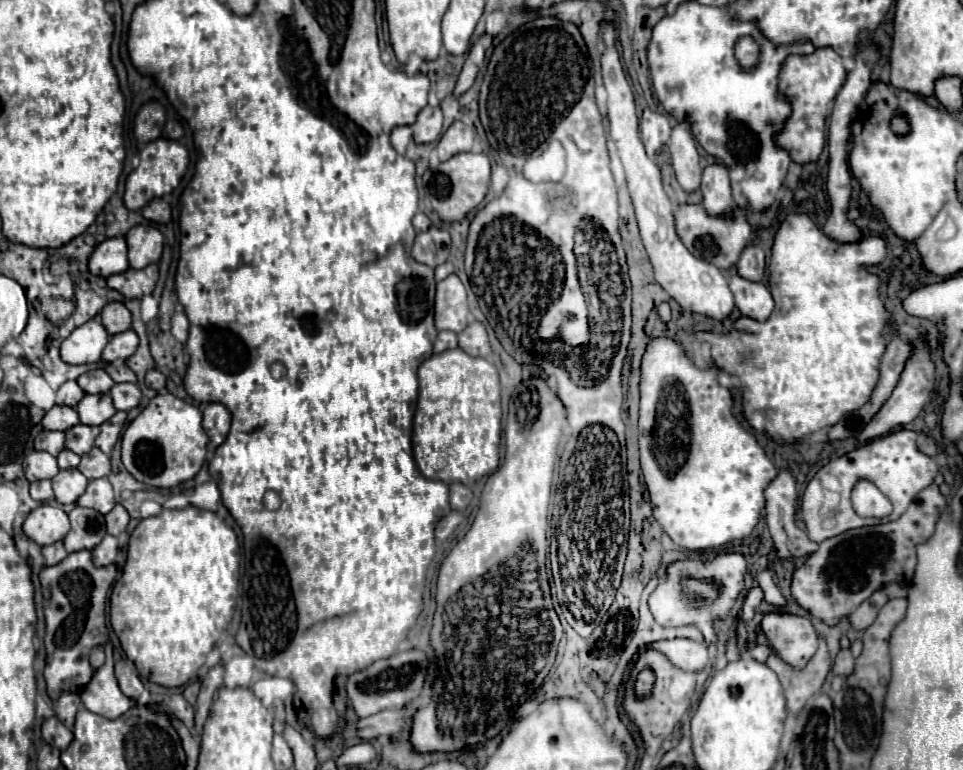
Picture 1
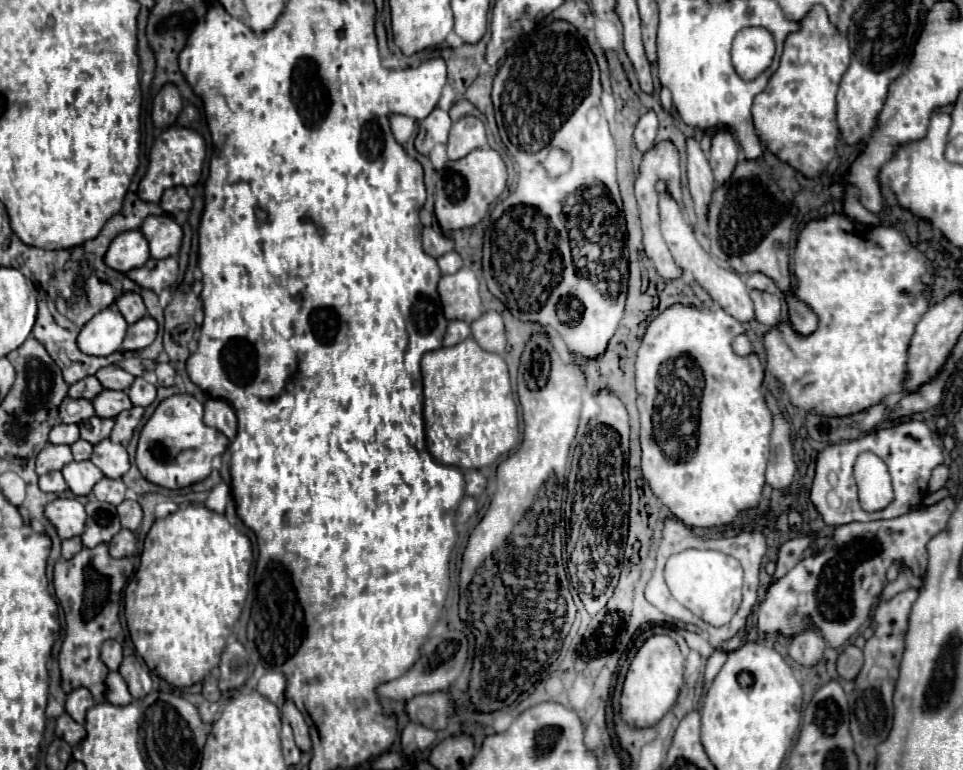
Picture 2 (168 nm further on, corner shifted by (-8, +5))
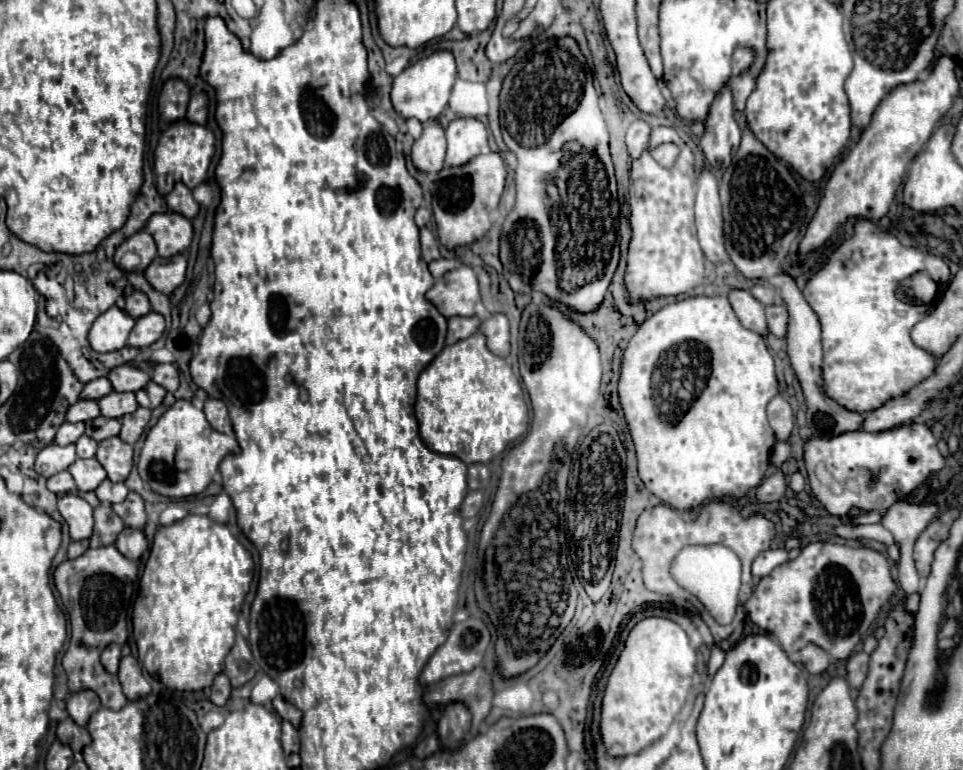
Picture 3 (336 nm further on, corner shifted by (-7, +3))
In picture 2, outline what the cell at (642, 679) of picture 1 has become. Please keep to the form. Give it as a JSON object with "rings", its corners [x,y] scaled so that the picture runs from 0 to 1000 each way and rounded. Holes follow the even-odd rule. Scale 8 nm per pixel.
{"rings":[[[677,826],[660,847],[646,894],[646,932],[656,943],[681,940],[702,912],[710,886],[710,855],[696,826]]]}

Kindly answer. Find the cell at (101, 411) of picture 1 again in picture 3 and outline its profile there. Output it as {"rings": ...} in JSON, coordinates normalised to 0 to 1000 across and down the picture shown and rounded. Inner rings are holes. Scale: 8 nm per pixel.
{"rings":[[[115,509],[103,519],[105,538],[111,543],[126,543],[134,535],[140,535],[142,527],[144,525],[140,519],[140,509],[128,509],[128,512]]]}

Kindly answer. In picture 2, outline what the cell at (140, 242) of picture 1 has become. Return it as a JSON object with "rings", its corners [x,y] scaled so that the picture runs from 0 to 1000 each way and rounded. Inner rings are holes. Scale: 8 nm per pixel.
{"rings":[[[156,281],[145,294],[145,301],[154,312],[158,335],[177,335],[183,332],[189,314],[189,296],[174,281]]]}

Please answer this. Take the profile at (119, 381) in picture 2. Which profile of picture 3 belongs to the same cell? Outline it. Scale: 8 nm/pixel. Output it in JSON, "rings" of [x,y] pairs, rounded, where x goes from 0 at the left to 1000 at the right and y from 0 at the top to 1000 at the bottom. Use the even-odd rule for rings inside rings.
{"rings":[[[121,475],[117,483],[113,483],[111,491],[115,494],[119,509],[142,509],[157,494],[155,483],[140,475]]]}

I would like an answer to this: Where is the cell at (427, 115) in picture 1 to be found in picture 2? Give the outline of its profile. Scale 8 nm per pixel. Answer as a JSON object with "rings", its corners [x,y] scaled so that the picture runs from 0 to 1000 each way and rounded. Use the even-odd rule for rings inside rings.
{"rings":[[[451,140],[447,151],[436,158],[436,171],[432,177],[432,195],[436,200],[444,200],[453,187],[463,187],[467,161],[469,158],[465,145]]]}

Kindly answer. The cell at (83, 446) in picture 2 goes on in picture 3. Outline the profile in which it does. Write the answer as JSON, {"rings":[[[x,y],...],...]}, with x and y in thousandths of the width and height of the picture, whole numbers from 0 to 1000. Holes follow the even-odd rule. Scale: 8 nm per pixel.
{"rings":[[[84,566],[84,571],[80,571],[78,579],[80,579],[80,592],[82,592],[82,595],[97,595],[99,587],[101,587],[103,574],[99,574],[99,571],[92,569],[92,566]]]}

